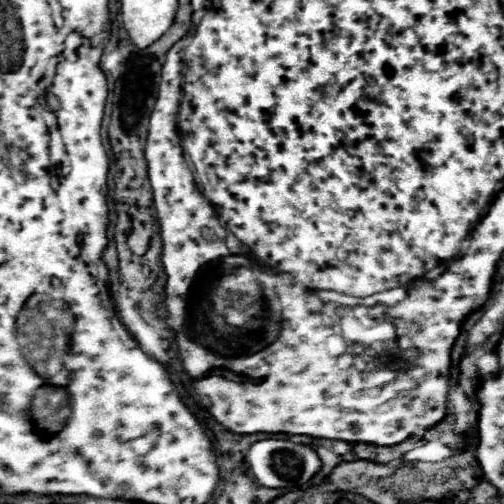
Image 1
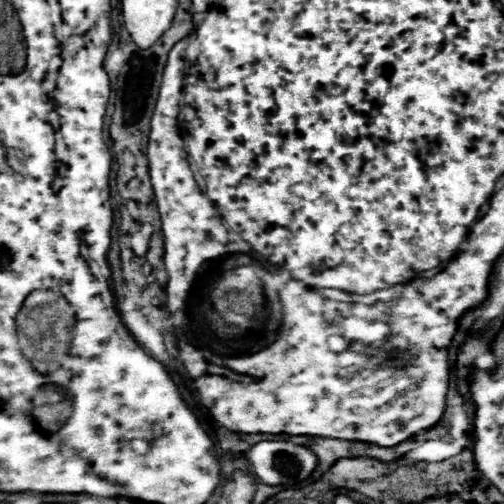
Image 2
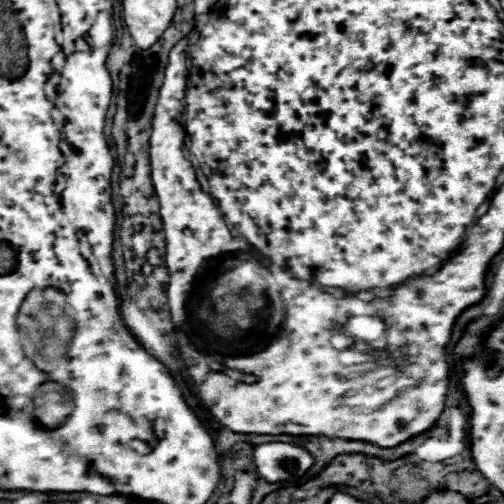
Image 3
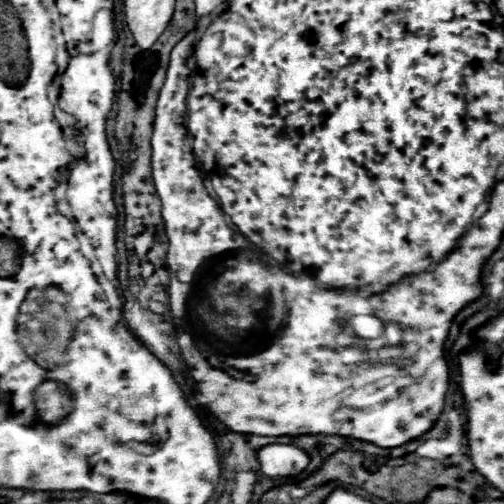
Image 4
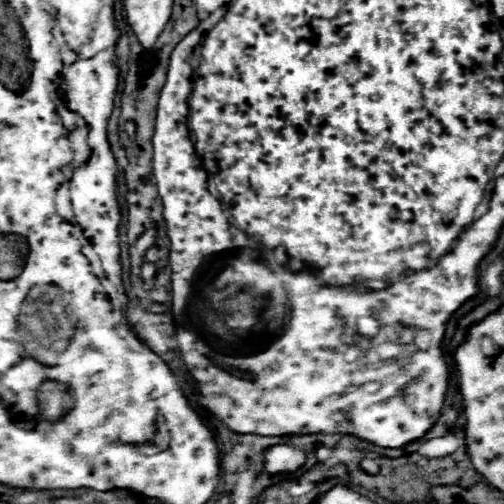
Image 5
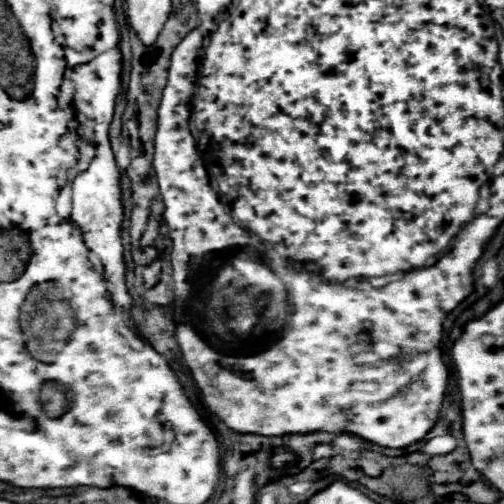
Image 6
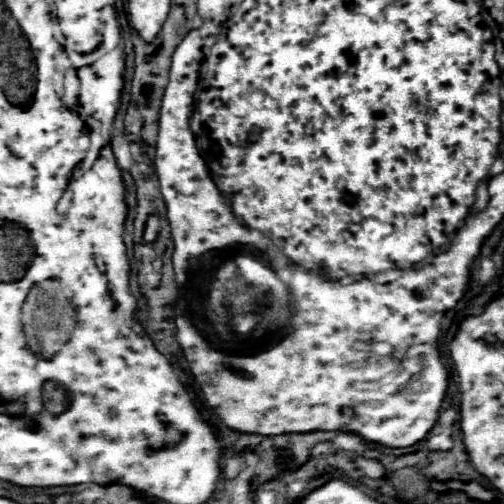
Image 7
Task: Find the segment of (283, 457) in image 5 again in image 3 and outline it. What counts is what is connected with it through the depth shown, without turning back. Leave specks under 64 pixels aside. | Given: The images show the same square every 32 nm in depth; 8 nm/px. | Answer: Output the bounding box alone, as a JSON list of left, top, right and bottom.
[252,442,312,484]

